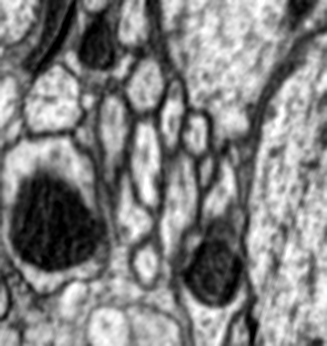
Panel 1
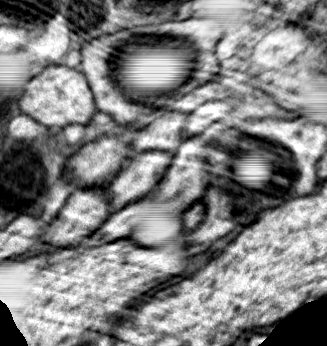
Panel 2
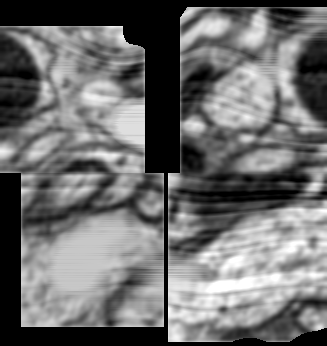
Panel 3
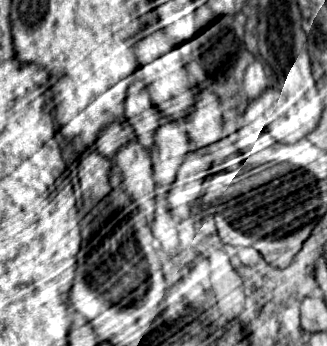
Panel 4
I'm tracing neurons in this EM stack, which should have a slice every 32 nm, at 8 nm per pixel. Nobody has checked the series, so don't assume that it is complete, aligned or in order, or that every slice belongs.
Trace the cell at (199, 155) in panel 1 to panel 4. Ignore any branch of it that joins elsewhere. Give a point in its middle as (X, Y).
(118, 133)

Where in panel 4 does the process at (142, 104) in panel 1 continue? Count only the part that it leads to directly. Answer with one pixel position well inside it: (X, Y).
(162, 68)

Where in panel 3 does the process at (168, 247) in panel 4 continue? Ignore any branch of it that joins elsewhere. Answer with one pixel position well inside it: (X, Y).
(34, 153)

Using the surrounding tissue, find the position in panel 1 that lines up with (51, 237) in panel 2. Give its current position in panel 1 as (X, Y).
(148, 50)

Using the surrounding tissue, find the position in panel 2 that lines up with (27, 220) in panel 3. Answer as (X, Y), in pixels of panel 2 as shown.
(26, 256)

